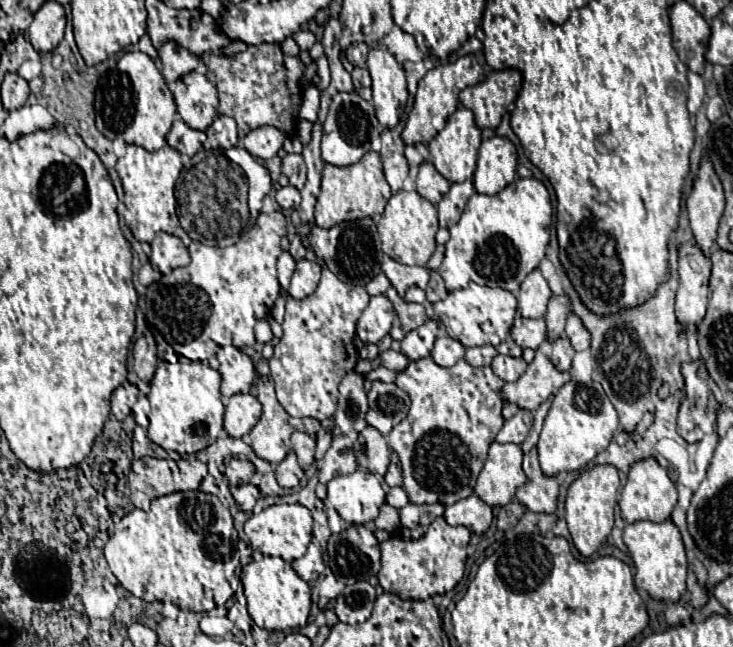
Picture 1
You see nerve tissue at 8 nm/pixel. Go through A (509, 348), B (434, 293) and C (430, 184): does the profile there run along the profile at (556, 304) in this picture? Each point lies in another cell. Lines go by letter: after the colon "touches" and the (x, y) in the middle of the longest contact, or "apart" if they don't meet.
A: apart
B: apart
C: apart

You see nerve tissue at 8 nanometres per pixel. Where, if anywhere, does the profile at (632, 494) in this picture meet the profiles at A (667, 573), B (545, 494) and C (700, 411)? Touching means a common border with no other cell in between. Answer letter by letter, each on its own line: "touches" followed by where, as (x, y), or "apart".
A: touches (647, 519)
B: apart
C: apart

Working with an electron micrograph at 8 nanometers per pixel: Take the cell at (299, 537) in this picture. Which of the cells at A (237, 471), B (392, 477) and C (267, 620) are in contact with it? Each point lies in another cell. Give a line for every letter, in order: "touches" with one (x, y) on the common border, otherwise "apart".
A: apart
B: apart
C: touches (278, 557)

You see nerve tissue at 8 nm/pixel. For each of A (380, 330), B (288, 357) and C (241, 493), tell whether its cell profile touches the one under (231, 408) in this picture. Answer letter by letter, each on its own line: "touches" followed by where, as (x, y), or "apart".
A: apart
B: apart
C: apart

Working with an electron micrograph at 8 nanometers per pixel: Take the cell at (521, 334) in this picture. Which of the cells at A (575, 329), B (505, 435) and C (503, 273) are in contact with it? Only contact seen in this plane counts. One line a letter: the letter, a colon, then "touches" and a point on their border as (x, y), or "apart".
A: apart
B: apart
C: apart

